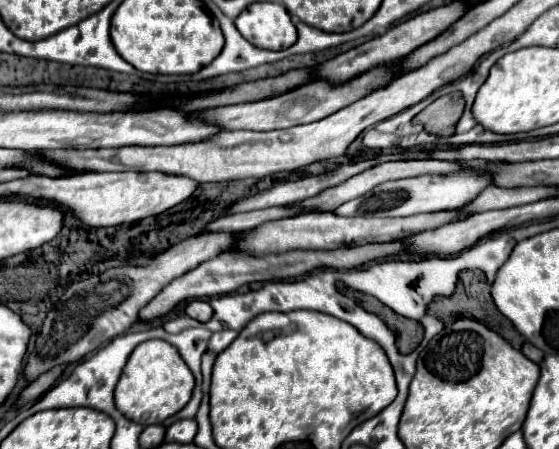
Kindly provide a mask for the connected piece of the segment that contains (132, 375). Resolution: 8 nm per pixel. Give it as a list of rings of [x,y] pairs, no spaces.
[[[167,341],[141,343],[129,357],[121,379],[115,387],[115,405],[131,421],[141,425],[163,423],[167,417],[181,411],[193,393],[195,377],[181,359],[179,351]]]

